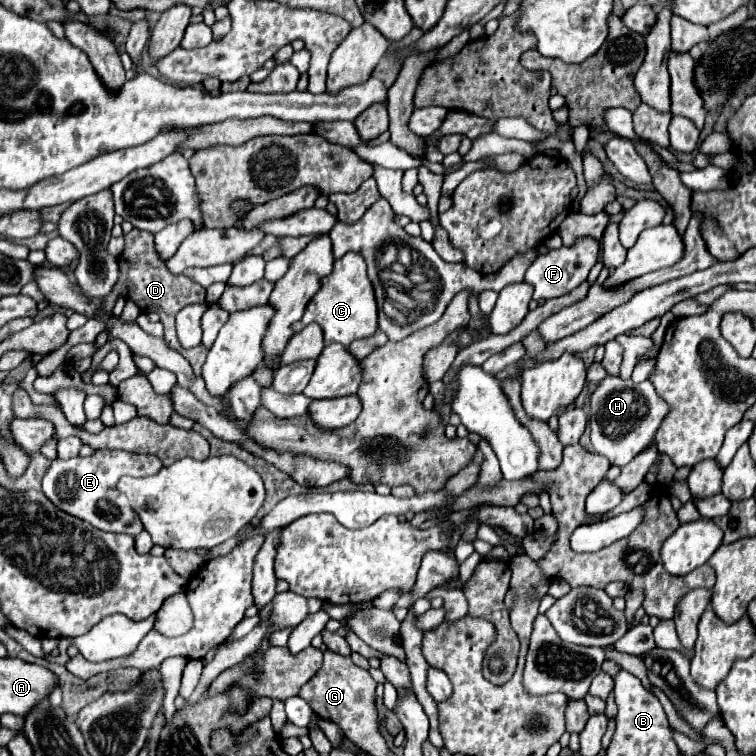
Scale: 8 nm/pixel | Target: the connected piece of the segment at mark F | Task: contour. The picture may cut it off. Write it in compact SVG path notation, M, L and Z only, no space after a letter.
M580 236L576 238L572 246L560 246L556 250L548 250L546 254L540 254L528 268L524 280L534 286L536 302L558 298L572 292L576 286L580 286L588 278L588 272L598 262L598 256L600 256L600 242L592 236Z

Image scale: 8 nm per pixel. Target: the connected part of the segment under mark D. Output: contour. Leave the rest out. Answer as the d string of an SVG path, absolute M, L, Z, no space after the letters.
M134 228L132 232L124 234L124 242L126 242L124 252L122 252L120 258L118 258L120 276L118 276L118 282L114 284L112 292L110 292L110 294L104 298L104 302L102 302L102 316L94 316L94 318L88 320L82 328L70 332L68 344L66 344L64 348L58 348L56 352L46 354L46 356L38 362L38 366L36 366L38 376L50 376L50 374L56 370L56 366L60 366L60 362L64 362L64 356L66 356L66 352L68 352L72 346L76 346L76 344L80 344L80 342L94 342L96 336L104 330L106 320L112 316L112 308L114 308L118 296L136 302L142 312L156 312L156 314L160 316L160 322L164 324L164 332L166 332L166 334L164 334L164 340L166 340L166 344L168 344L170 348L178 350L178 352L190 362L190 366L194 368L194 374L200 376L202 364L204 364L204 360L206 360L206 356L208 356L208 348L201 343L200 346L196 346L196 348L184 350L184 348L180 346L178 338L176 338L174 316L180 312L180 308L184 308L184 306L188 306L188 304L206 304L206 290L204 290L200 284L196 284L194 280L190 280L188 276L184 276L184 274L172 274L172 272L166 268L166 262L164 262L164 260L158 256L158 252L156 252L154 234L152 234L152 232L144 232L144 230L136 230L136 228Z

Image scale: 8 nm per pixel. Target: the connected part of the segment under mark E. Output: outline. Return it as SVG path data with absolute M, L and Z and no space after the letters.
M96 450L92 456L76 456L70 460L54 460L42 480L42 492L60 510L90 522L104 532L124 532L138 536L144 530L142 520L136 516L128 498L116 488L122 476L146 478L154 476L162 468L162 462L150 454L134 454L126 450Z

